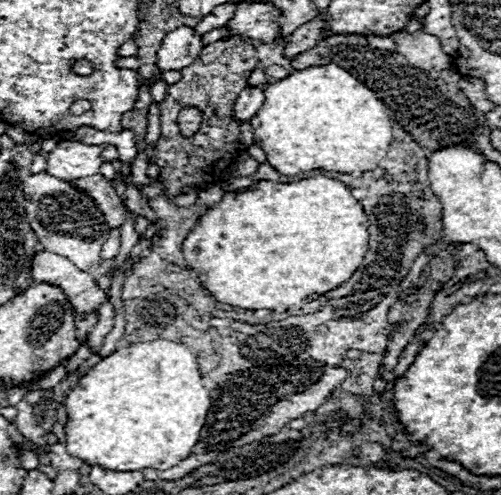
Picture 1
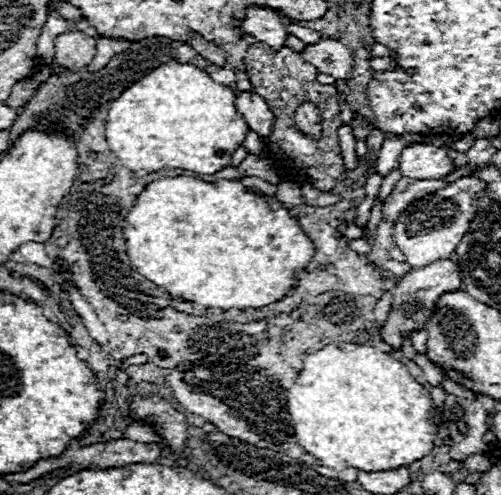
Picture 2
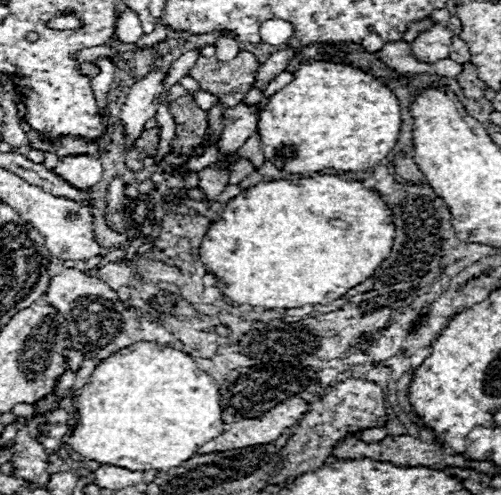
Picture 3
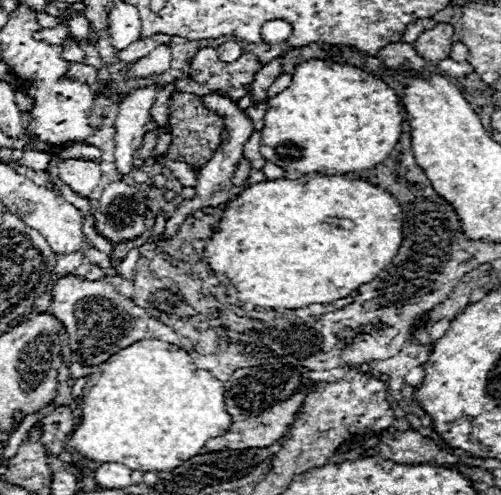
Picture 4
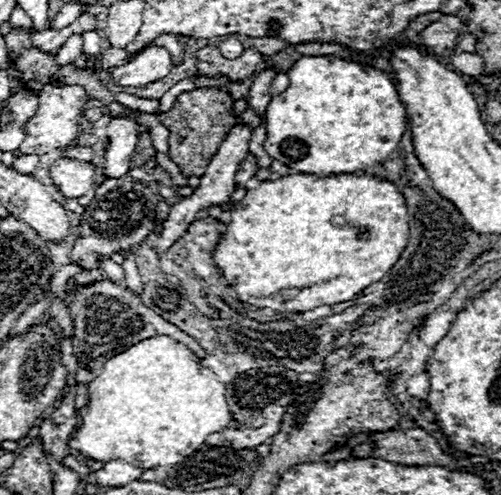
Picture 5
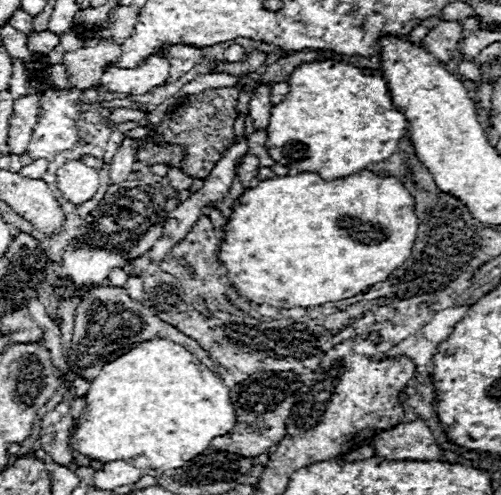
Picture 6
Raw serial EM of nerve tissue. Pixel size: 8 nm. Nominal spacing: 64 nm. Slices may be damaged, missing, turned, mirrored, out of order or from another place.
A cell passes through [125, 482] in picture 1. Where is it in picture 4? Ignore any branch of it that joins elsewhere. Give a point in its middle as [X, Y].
[110, 476]

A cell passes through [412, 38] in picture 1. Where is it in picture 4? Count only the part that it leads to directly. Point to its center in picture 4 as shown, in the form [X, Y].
[434, 45]

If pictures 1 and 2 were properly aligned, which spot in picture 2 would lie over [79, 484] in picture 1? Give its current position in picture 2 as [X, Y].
[421, 484]

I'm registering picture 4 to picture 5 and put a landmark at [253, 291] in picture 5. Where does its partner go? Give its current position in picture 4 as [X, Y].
[250, 289]

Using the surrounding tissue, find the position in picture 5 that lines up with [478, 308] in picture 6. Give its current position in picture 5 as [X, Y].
[474, 308]

